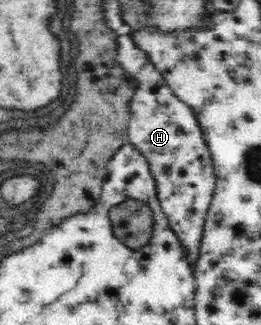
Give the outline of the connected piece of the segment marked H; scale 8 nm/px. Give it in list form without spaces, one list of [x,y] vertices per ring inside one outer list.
[[[122,31],[117,39],[120,64],[135,77],[137,83],[130,103],[132,119],[127,129],[127,133],[130,133],[129,141],[146,156],[156,178],[161,209],[164,209],[172,230],[180,235],[182,243],[190,249],[192,259],[196,259],[202,229],[206,223],[206,211],[216,185],[210,151],[192,109],[170,91],[162,74],[148,62],[145,53],[135,46],[126,31]]]

